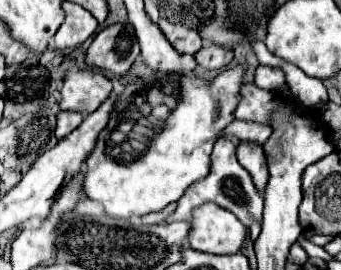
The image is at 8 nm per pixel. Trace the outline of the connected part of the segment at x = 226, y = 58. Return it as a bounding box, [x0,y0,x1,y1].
[195,43,233,69]

